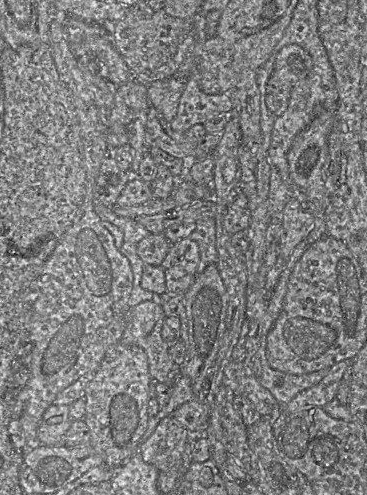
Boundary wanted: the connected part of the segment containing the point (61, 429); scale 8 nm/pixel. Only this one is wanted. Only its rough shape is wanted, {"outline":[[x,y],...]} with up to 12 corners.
{"outline":[[52,403],[36,429],[36,443],[64,446],[68,406]]}

